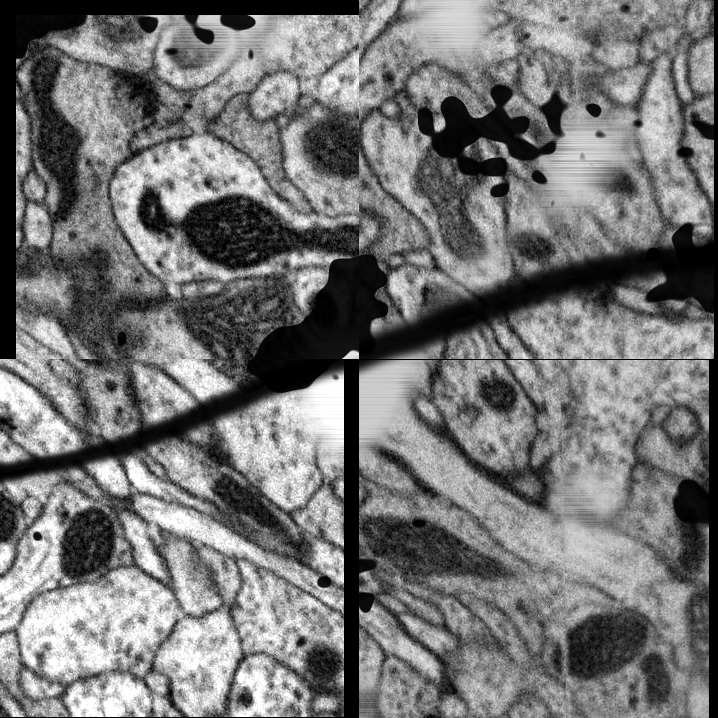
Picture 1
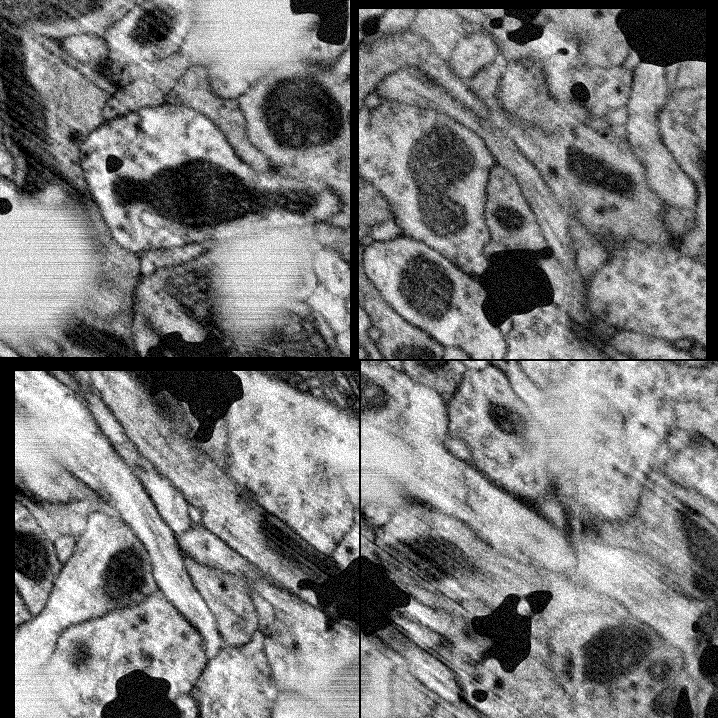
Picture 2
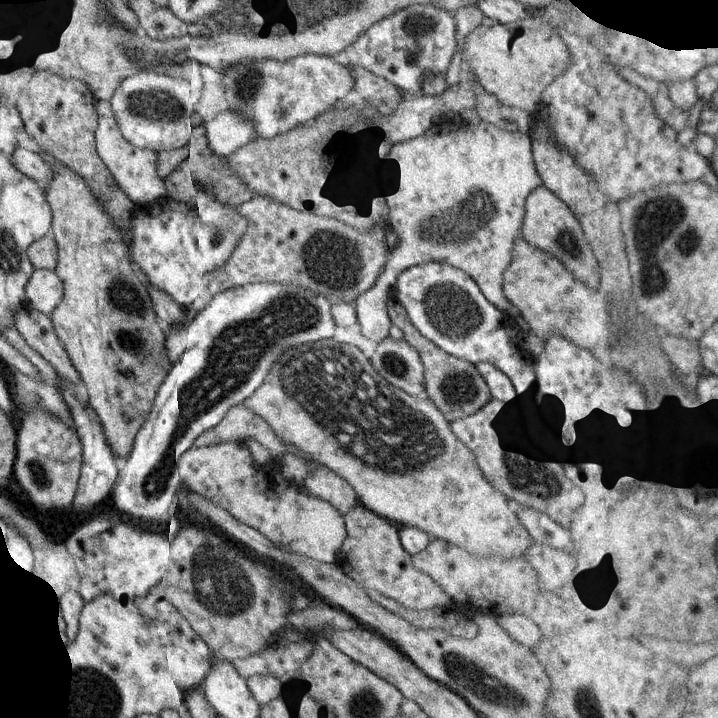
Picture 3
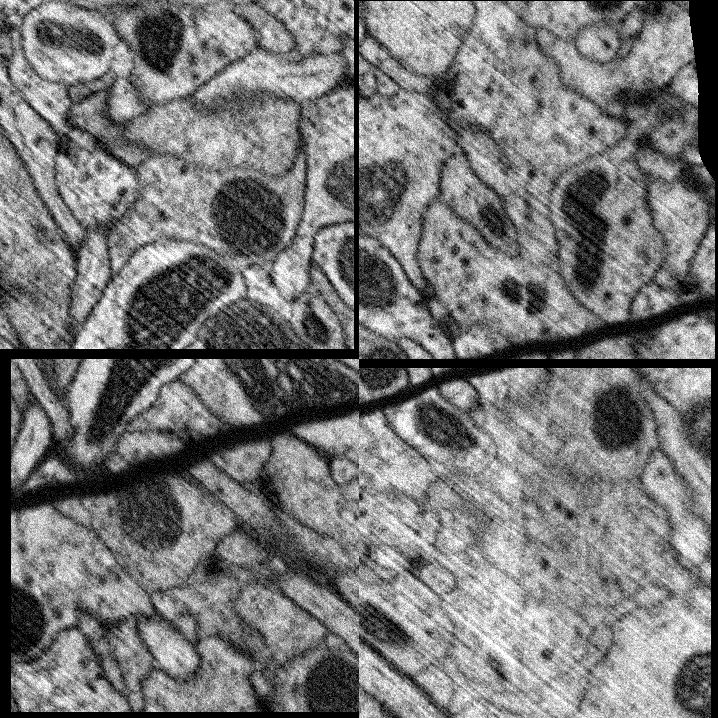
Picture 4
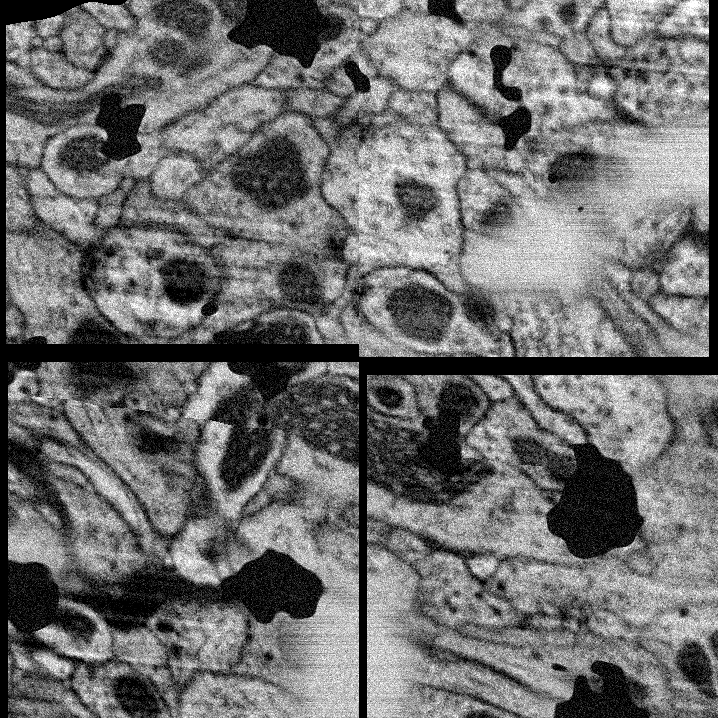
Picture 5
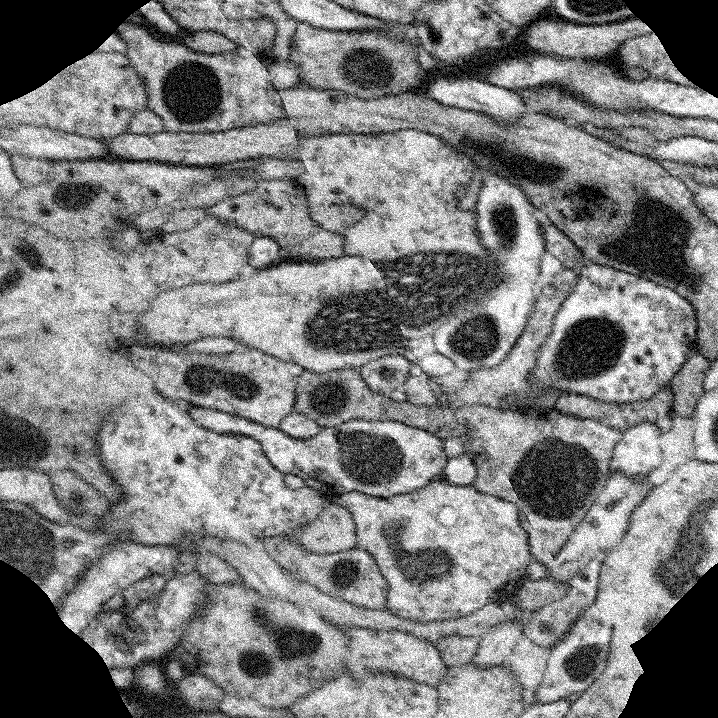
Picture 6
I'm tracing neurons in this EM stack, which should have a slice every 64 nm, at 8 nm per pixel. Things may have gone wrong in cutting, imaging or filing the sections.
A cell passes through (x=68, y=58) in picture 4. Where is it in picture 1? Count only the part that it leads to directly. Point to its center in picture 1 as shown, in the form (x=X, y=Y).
(x=190, y=55)

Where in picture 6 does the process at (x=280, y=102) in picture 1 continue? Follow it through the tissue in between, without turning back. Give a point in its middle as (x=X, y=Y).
(x=638, y=450)

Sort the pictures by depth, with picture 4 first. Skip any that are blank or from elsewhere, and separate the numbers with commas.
4, 3, 5, 6, 2, 1

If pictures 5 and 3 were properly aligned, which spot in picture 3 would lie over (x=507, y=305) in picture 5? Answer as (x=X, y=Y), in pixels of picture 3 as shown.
(x=543, y=330)

